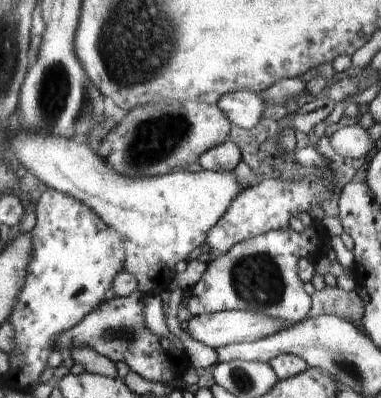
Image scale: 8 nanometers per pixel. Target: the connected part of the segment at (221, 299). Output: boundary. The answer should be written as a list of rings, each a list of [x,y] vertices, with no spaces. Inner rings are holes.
[[[313,221],[304,231],[294,231],[290,226],[283,229],[271,230],[234,245],[226,254],[207,264],[206,272],[194,287],[186,290],[186,308],[192,316],[202,316],[225,310],[250,310],[262,313],[272,320],[279,320],[282,324],[296,324],[309,318],[311,297],[305,293],[303,282],[298,276],[298,265],[302,258],[310,259],[326,255],[323,251],[328,245],[326,229]]]

